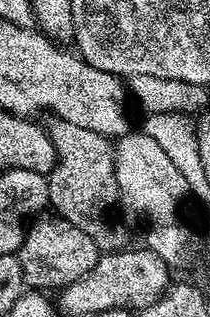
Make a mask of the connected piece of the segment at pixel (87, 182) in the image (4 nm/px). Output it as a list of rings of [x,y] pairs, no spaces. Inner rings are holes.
[[[54,118],[51,123],[47,134],[56,152],[56,166],[48,174],[48,206],[71,224],[78,223],[75,215],[79,211],[103,219],[106,210],[120,198],[112,142],[104,135],[64,119]]]

